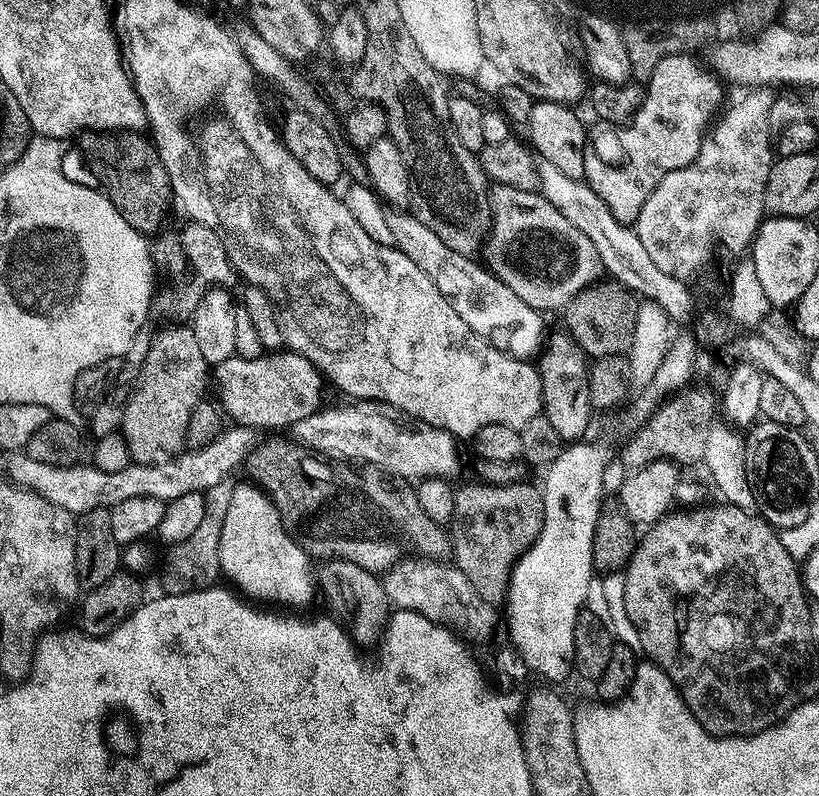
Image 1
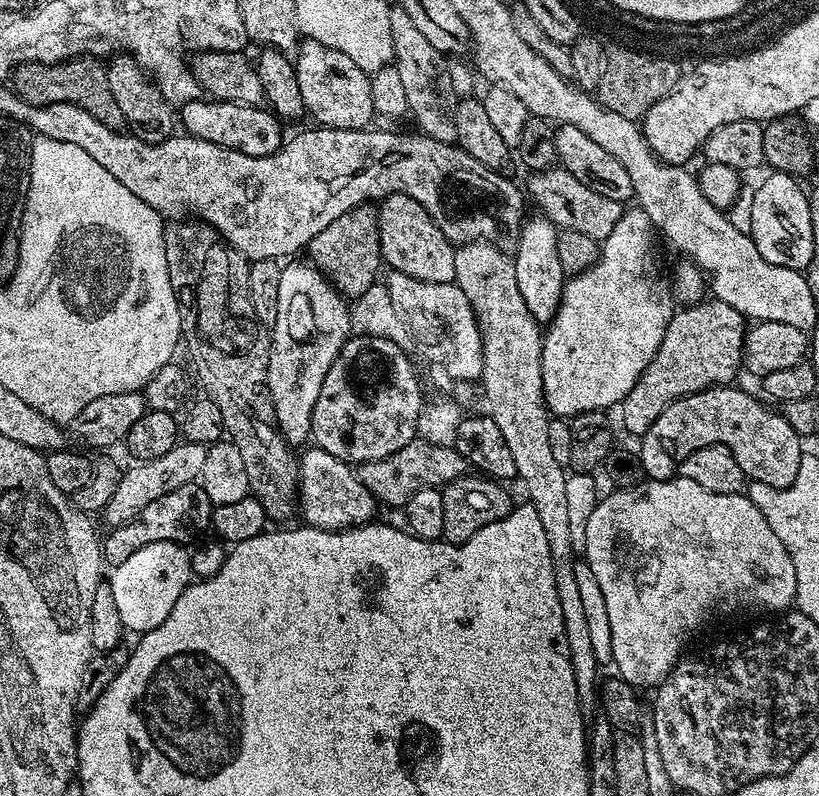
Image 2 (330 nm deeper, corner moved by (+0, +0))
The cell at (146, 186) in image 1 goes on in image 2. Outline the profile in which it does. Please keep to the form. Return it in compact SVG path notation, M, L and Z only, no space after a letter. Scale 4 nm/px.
M87 54L73 56L60 64L19 64L10 77L10 84L16 95L32 106L50 106L66 102L86 110L86 114L114 130L125 127L122 110L118 110L118 102L114 102L114 94L110 94L107 71L99 59Z

